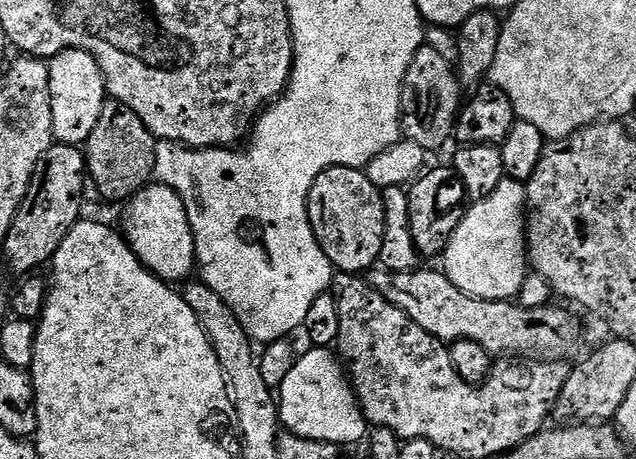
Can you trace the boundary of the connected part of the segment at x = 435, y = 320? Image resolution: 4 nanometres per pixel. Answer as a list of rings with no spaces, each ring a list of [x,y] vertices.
[[[376,268],[367,275],[366,281],[387,302],[394,304],[394,308],[406,312],[418,328],[445,344],[465,338],[482,344],[493,356],[519,356],[537,362],[564,362],[579,348],[580,322],[570,311],[557,304],[522,308],[512,300],[491,302],[472,298],[457,288],[447,274],[436,270],[417,268],[393,274],[391,270]]]

